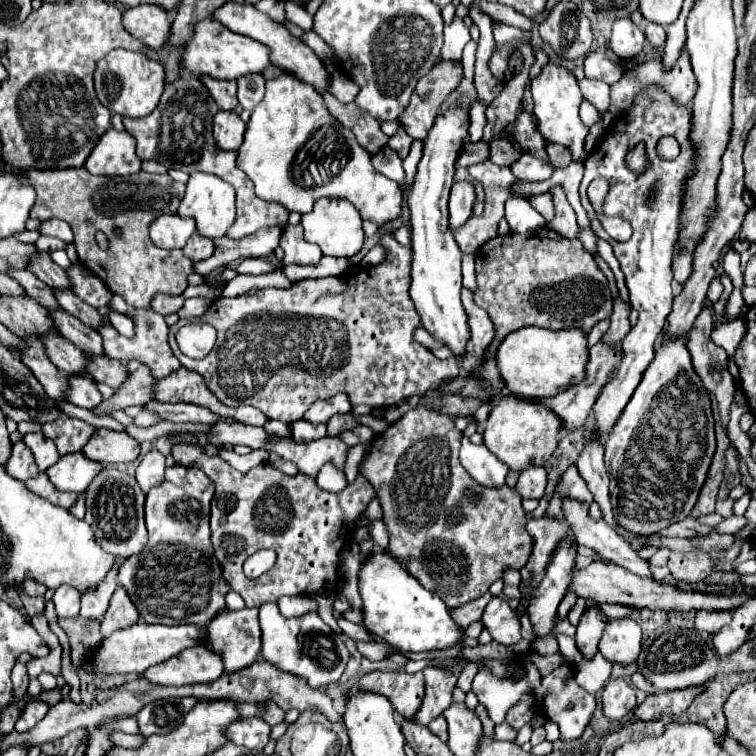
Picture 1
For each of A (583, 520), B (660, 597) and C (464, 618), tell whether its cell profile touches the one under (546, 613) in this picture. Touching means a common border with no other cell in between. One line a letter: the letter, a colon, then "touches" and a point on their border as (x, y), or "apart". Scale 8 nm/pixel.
A: touches (573, 537)
B: touches (569, 575)
C: apart

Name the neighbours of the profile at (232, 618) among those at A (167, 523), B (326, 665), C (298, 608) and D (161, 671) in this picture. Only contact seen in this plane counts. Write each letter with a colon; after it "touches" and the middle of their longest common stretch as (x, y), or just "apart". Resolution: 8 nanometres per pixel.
A: touches (215, 616)
B: touches (261, 632)
C: apart
D: touches (218, 656)

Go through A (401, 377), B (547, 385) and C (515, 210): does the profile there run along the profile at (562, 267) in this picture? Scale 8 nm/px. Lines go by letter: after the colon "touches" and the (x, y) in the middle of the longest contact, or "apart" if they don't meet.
A: touches (449, 382)
B: touches (521, 328)
C: touches (528, 232)

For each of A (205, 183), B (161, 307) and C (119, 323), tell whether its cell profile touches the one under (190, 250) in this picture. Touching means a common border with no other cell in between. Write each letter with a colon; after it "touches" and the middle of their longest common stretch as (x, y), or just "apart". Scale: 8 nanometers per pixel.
A: touches (204, 236)
B: apart
C: apart

